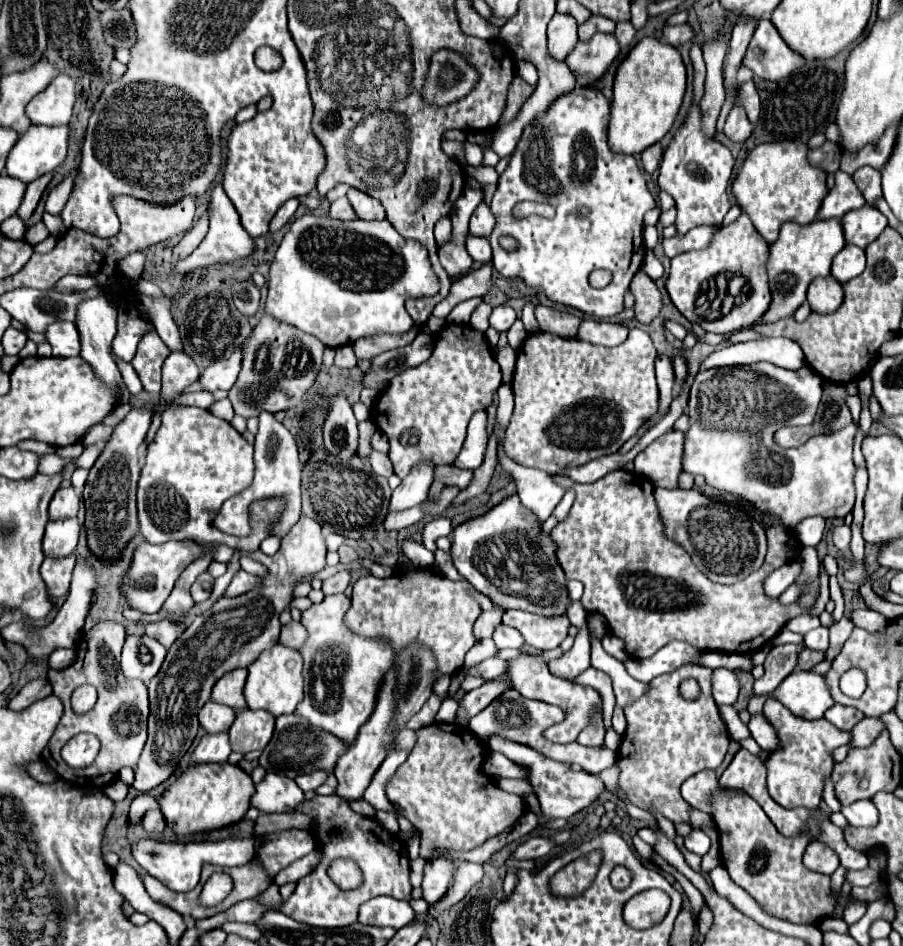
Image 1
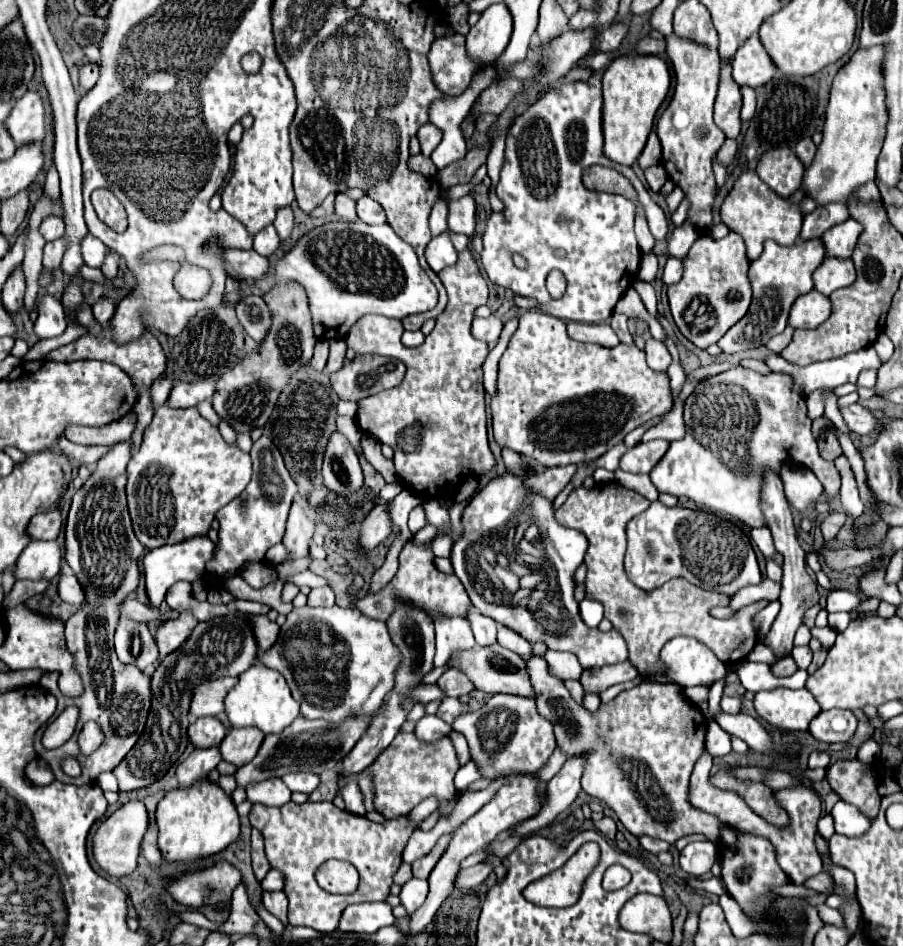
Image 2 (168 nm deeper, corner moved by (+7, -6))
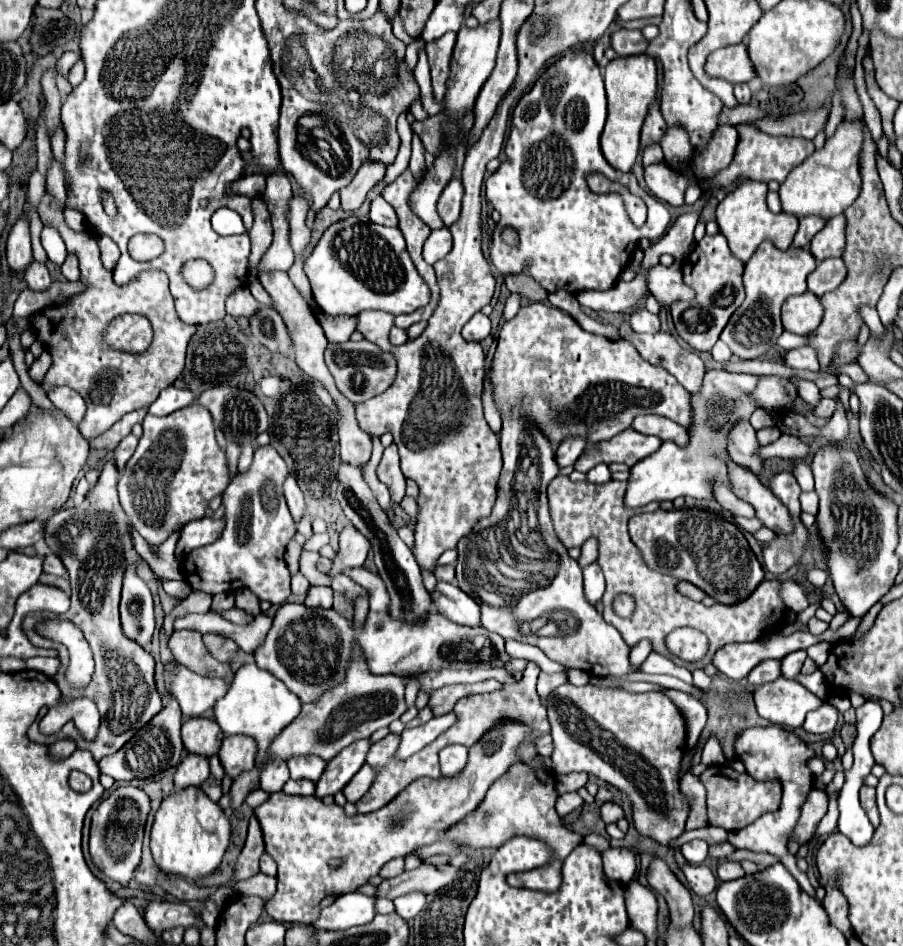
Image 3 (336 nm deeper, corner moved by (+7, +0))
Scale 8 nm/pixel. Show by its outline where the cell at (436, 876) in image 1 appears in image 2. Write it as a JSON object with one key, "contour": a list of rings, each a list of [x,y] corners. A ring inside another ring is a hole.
{"contour":[[[412,878],[402,886],[400,892],[400,900],[402,906],[408,910],[408,914],[412,914],[414,910],[418,910],[428,894],[428,880],[420,880],[420,878]]]}

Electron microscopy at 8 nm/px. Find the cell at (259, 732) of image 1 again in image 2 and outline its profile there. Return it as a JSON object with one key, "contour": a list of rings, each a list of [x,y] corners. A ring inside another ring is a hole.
{"contour":[[[232,728],[220,744],[222,758],[240,768],[256,756],[262,740],[264,734],[260,734],[256,728]]]}

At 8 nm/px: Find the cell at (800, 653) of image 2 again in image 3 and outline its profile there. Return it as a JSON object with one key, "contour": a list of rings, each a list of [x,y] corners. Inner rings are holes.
{"contour":[[[798,650],[798,652],[792,652],[792,654],[784,656],[782,664],[780,664],[782,676],[788,678],[788,680],[794,680],[800,674],[800,668],[802,668],[804,660],[806,660],[806,650]]]}

